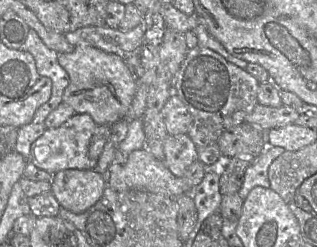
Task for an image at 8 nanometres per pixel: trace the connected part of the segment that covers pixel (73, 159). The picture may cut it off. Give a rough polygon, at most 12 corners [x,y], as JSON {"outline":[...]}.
{"outline":[[75,113],[46,129],[27,160],[52,175],[93,170],[88,148],[97,125]]}

